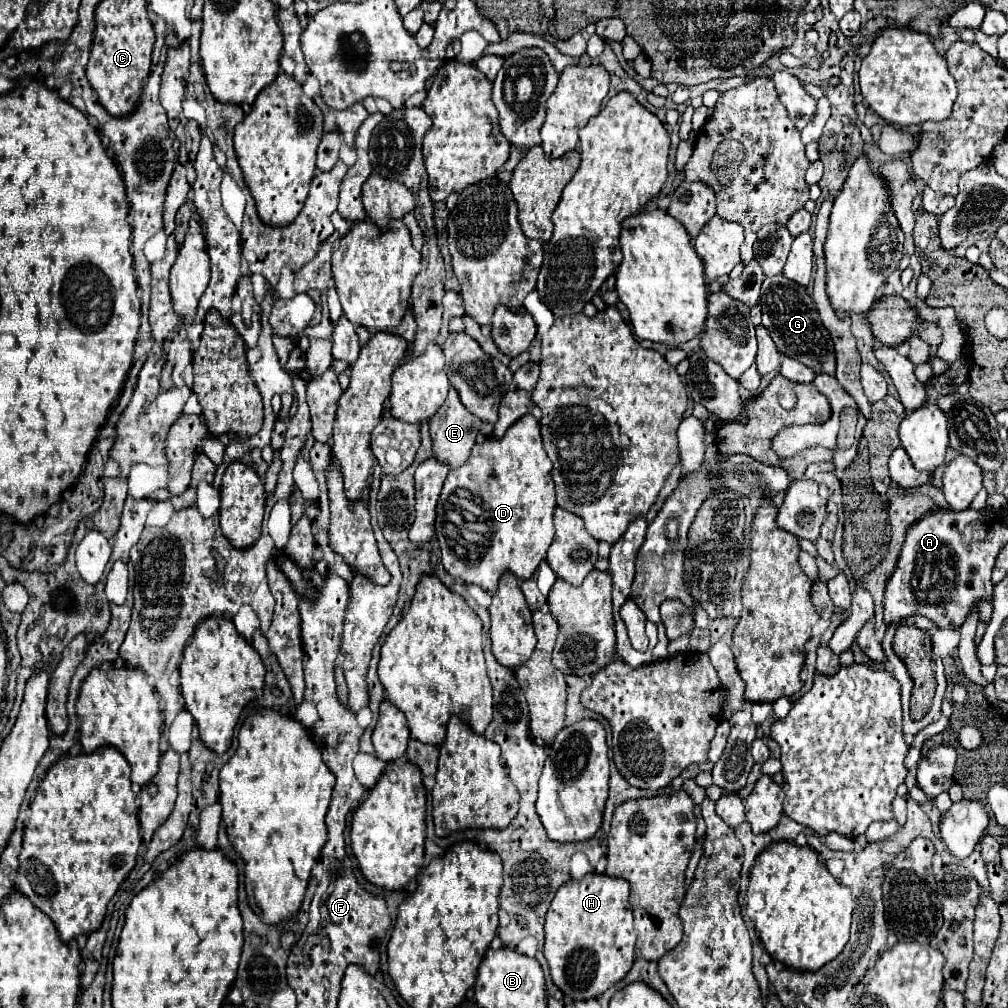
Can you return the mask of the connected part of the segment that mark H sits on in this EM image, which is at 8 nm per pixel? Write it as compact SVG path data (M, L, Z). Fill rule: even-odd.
M589 873L583 879L571 879L555 893L545 917L545 945L543 955L547 959L551 979L555 987L563 991L571 1001L587 1001L599 997L613 983L621 981L635 961L637 931L633 927L633 909L629 905L629 883L625 879L609 879L609 875Z

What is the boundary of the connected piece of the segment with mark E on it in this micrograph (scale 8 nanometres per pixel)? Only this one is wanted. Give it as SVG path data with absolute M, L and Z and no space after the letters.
M451 387L443 407L429 421L433 439L433 457L449 467L463 465L481 429L481 421L471 415L459 401L457 391Z

